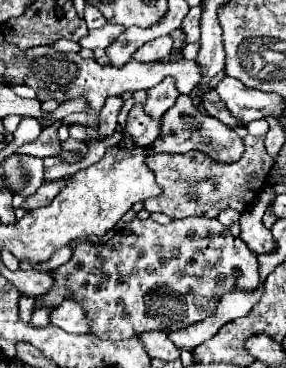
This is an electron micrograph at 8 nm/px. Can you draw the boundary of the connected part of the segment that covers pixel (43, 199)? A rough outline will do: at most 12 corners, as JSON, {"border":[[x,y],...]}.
{"border":[[68,179],[42,183],[20,207],[26,211],[50,203]]}

